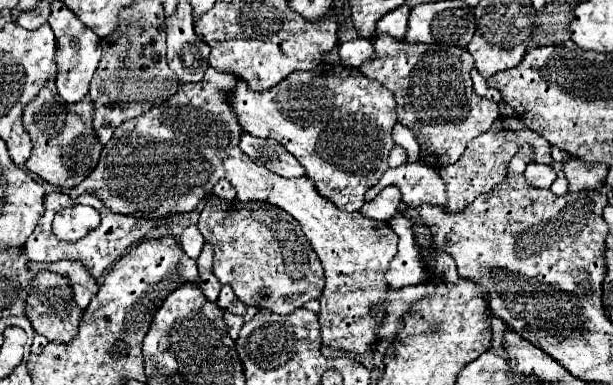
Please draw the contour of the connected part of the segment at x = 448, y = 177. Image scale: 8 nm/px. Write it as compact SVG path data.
M517 117L513 119L497 119L489 131L481 133L479 137L475 137L465 153L459 157L457 163L447 165L441 169L441 179L447 185L447 205L443 207L447 213L459 213L465 207L469 207L477 195L483 195L487 191L491 191L491 187L495 183L503 181L503 173L507 169L507 163L511 161L511 157L515 155L515 151L529 141L535 147L535 163L545 163L545 165L553 165L553 159L549 155L549 143L541 137L535 135L535 131L527 129L527 125L523 121L519 121Z

